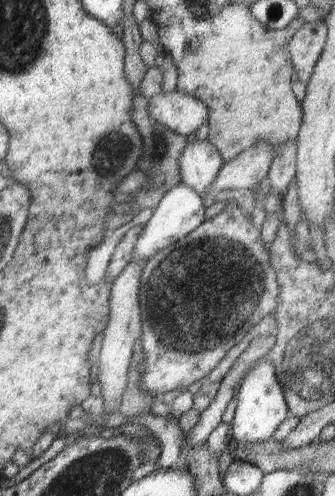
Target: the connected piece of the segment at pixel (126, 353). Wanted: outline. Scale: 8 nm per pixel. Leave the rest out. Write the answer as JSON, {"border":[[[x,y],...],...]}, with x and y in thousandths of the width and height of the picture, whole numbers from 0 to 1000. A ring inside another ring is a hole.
{"border":[[[439,526],[385,530],[340,565],[328,587],[325,649],[307,667],[301,692],[290,706],[299,714],[287,728],[296,734],[293,774],[301,778],[301,802],[310,806],[313,833],[349,831],[361,819],[361,794],[385,774],[385,746],[397,724],[403,690],[424,675],[427,645],[421,645],[421,613],[415,613],[415,577],[424,542]]]}

